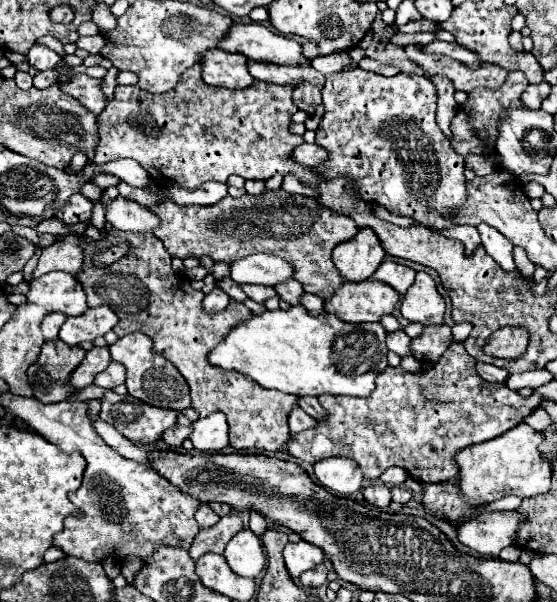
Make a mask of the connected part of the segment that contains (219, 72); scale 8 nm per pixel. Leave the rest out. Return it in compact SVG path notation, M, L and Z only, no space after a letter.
M214 48L210 52L204 52L202 64L202 78L210 86L244 90L254 82L248 72L248 58L240 52L224 52L220 48Z

